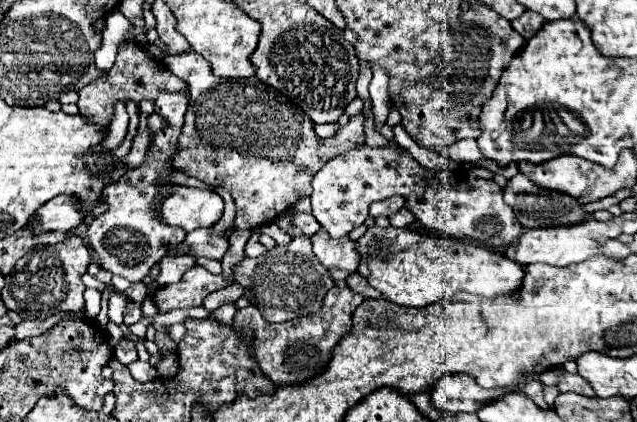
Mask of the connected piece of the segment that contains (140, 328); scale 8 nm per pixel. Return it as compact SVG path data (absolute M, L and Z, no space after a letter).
M142 317L140 321L129 327L130 332L135 334L140 340L146 339L148 326L152 323L152 318Z

